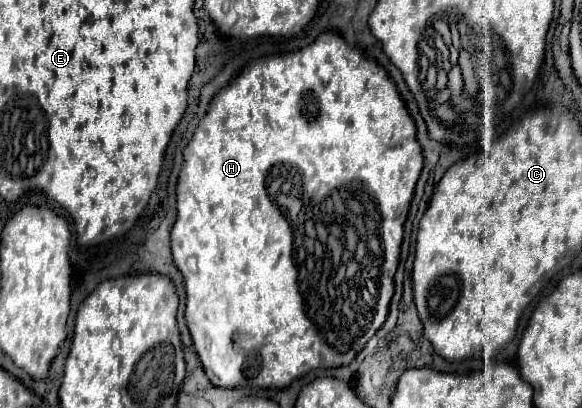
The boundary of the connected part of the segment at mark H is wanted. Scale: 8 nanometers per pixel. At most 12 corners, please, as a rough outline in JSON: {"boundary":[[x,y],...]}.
{"boundary":[[322,32],[184,148],[170,240],[214,386],[386,320],[422,148]]}

